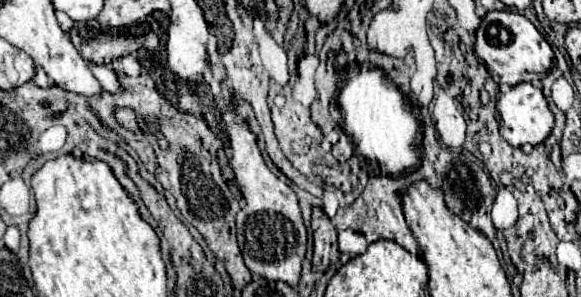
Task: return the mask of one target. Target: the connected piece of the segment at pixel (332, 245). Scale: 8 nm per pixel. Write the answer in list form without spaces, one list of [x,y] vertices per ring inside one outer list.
[[[312,208],[312,236],[314,236],[314,258],[312,270],[326,272],[332,264],[338,262],[338,240],[336,228],[330,218],[322,212],[322,208]]]

